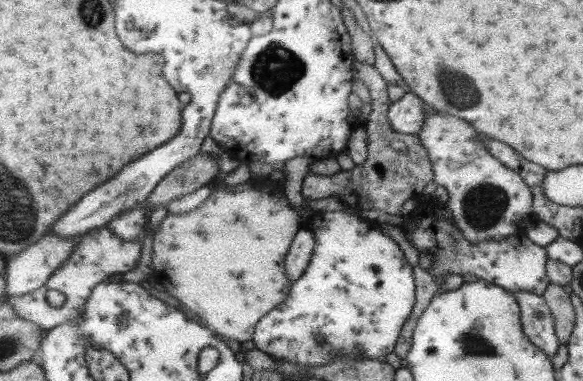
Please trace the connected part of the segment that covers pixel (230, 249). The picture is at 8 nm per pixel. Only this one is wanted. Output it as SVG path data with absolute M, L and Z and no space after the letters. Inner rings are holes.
M267 180L255 181L255 185L247 191L229 191L231 187L227 184L217 183L213 185L212 194L197 208L195 212L191 211L185 214L169 214L159 228L155 229L153 240L153 270L155 271L154 279L161 283L165 291L170 296L179 299L179 306L185 309L193 319L197 319L207 326L214 334L221 339L235 339L239 343L245 343L252 339L255 325L266 313L269 313L273 308L286 300L289 296L289 291L292 285L289 285L289 278L286 276L284 268L284 259L291 247L291 241L295 237L295 233L299 231L300 217L298 213L292 209L285 195L285 187L273 188Z

